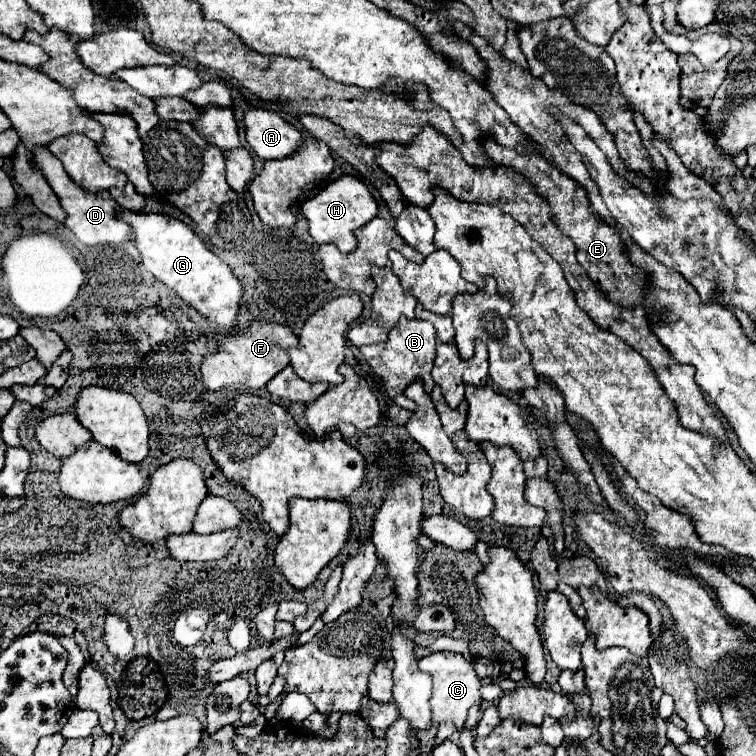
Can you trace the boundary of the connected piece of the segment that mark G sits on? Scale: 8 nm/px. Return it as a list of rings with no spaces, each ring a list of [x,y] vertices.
[[[120,208],[120,218],[132,226],[134,242],[142,254],[142,264],[160,282],[172,288],[186,304],[194,306],[210,322],[226,330],[236,328],[244,294],[242,282],[226,262],[222,262],[212,250],[204,246],[200,236],[188,224],[166,214],[128,212],[124,208]]]

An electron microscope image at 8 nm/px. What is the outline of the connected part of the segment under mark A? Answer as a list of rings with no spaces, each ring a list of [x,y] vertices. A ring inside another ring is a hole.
[[[252,108],[244,116],[244,124],[250,148],[264,162],[292,156],[292,152],[296,152],[304,142],[300,130],[272,110]]]

